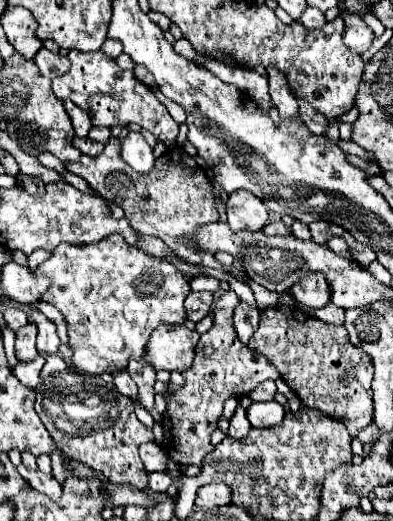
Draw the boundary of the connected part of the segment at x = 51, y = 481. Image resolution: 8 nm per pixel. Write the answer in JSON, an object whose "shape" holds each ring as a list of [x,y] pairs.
{"shape":[[[19,466],[17,472],[39,492],[43,492],[45,496],[49,496],[51,500],[59,500],[61,496],[61,486],[59,482],[53,478],[53,476],[47,476],[43,474],[41,470],[27,470],[25,466]]]}

